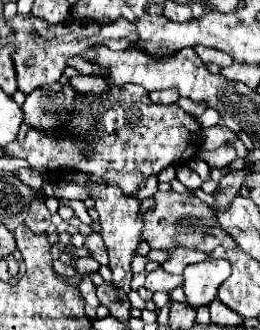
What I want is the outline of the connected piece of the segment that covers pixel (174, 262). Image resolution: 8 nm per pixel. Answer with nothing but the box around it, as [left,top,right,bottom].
[161,249,205,273]

